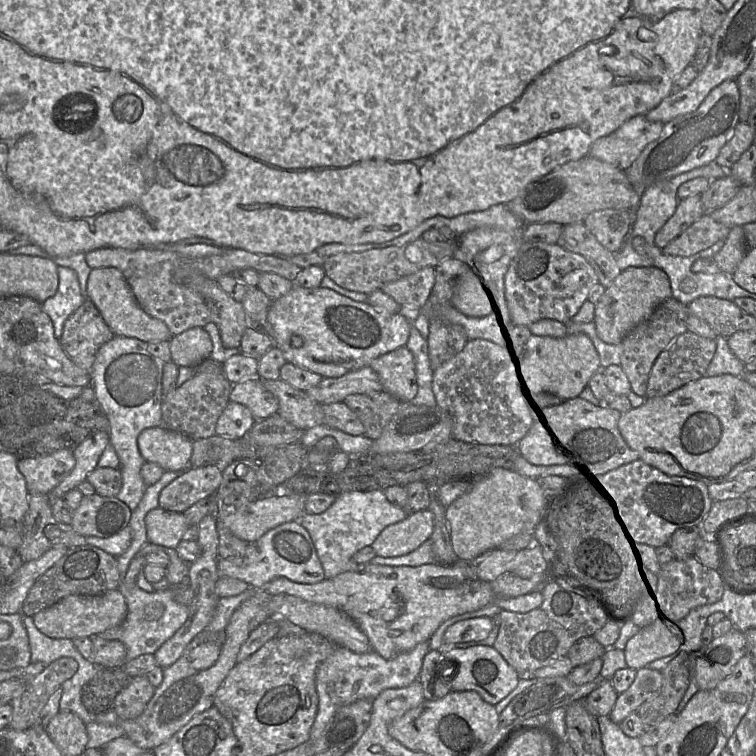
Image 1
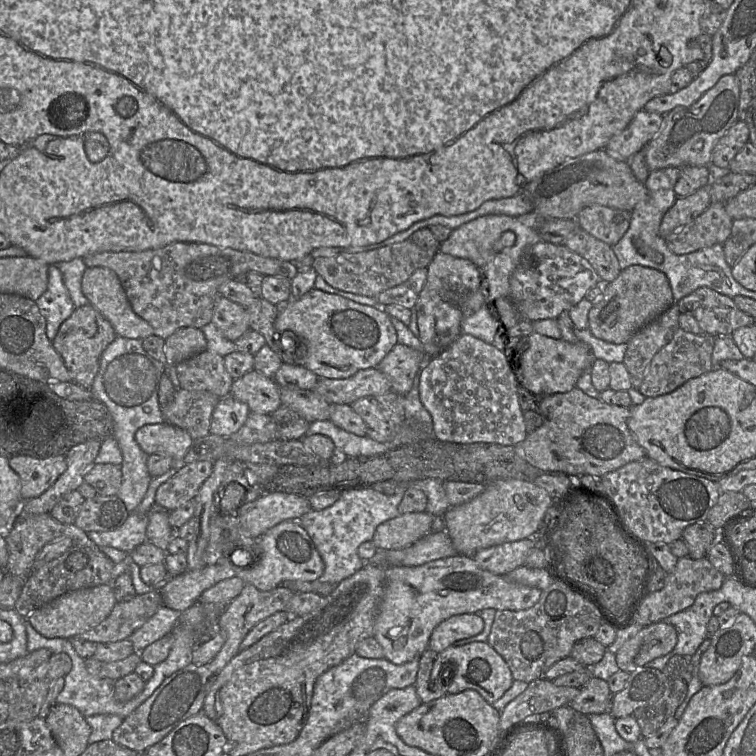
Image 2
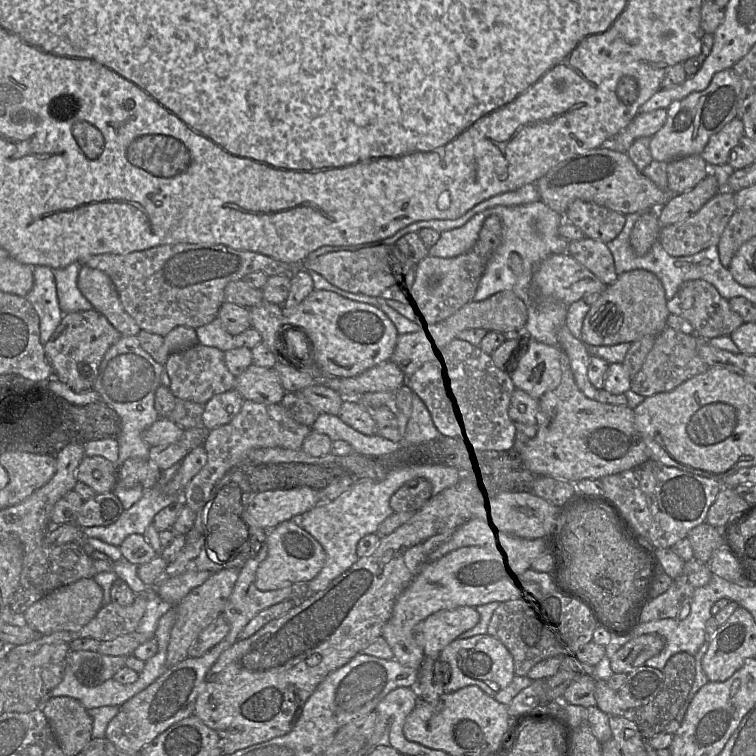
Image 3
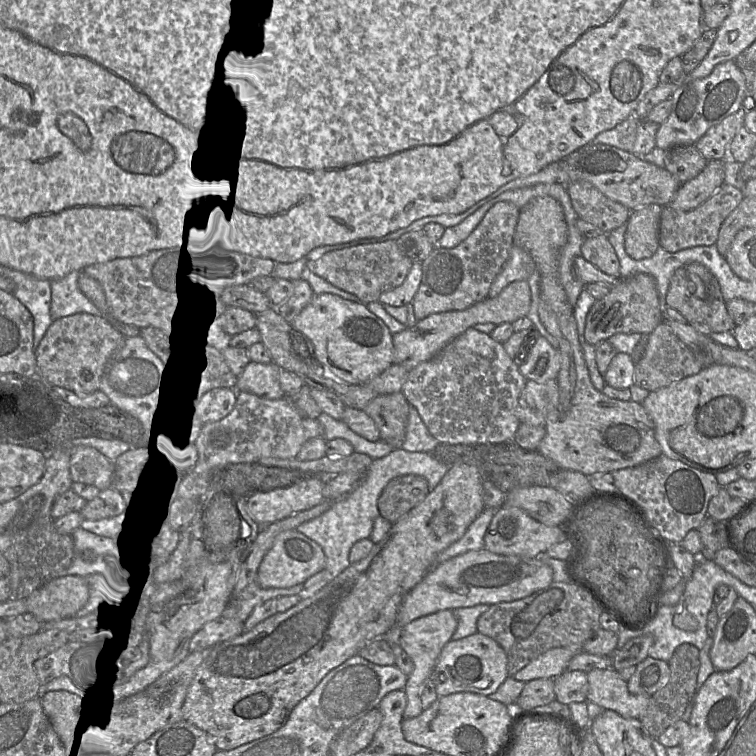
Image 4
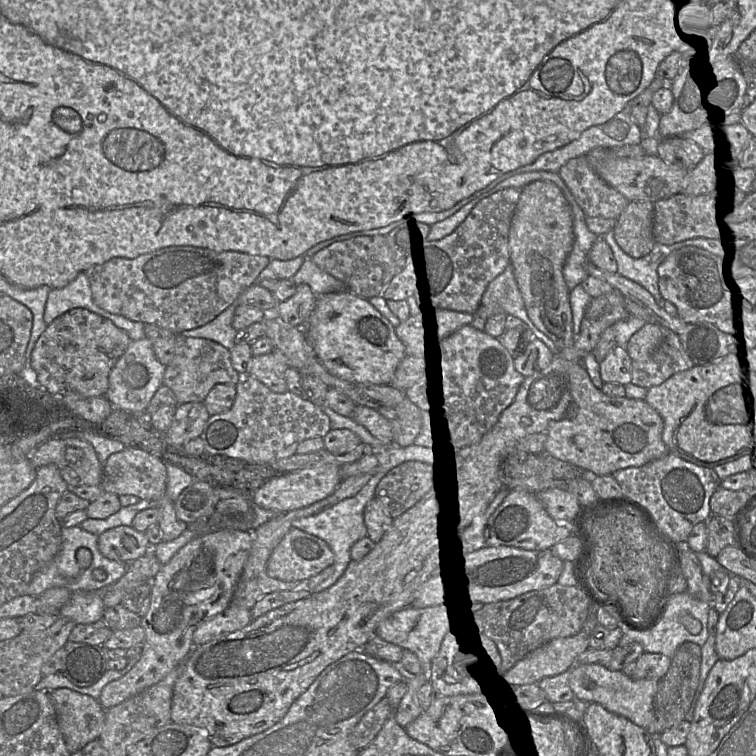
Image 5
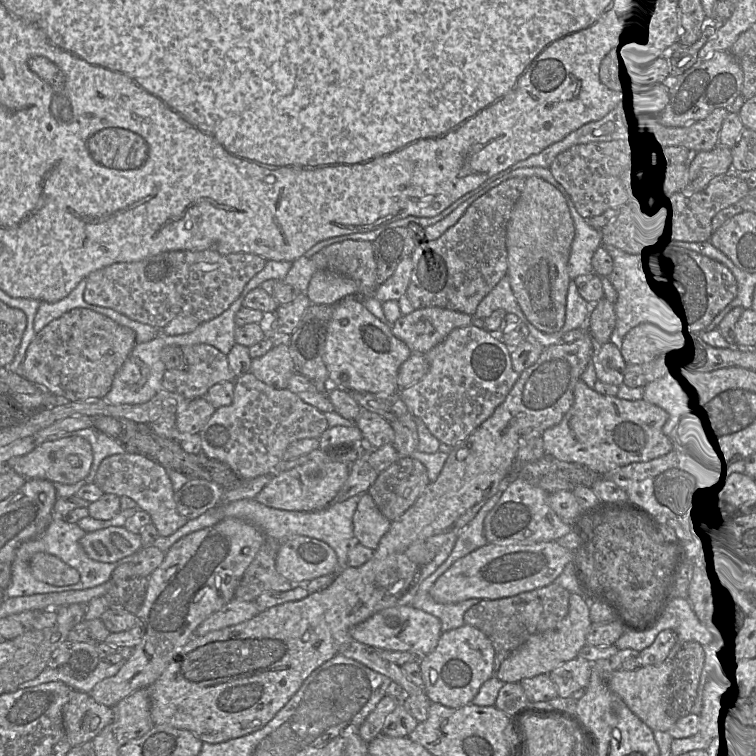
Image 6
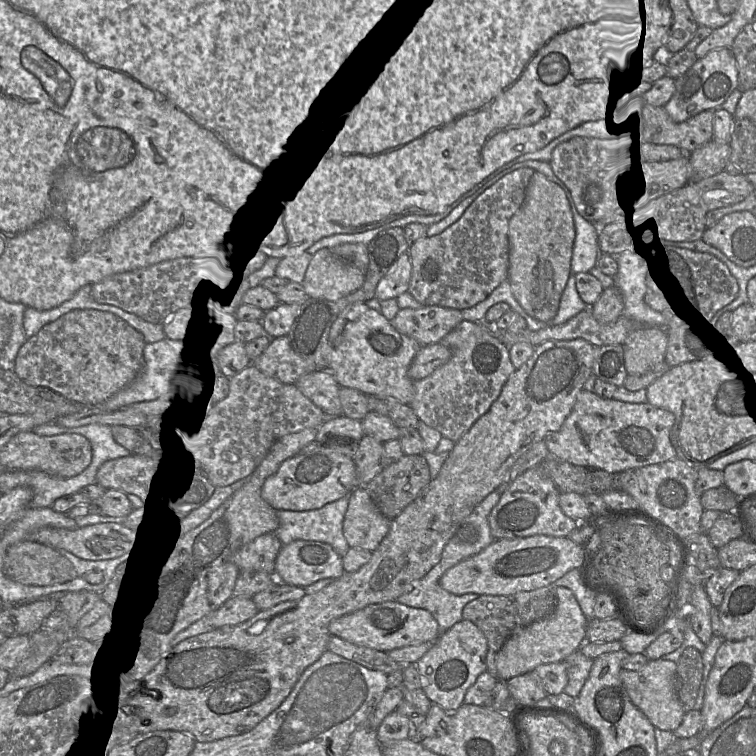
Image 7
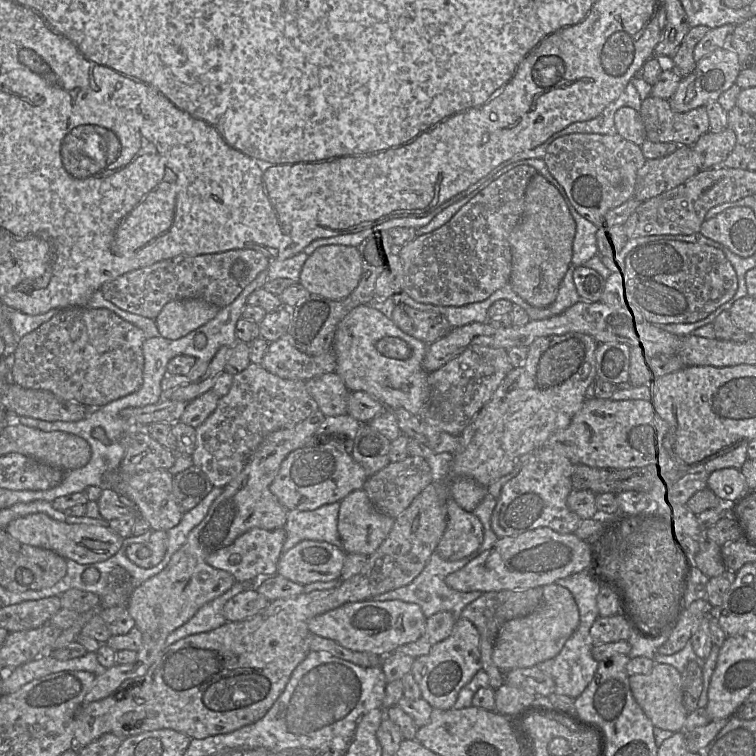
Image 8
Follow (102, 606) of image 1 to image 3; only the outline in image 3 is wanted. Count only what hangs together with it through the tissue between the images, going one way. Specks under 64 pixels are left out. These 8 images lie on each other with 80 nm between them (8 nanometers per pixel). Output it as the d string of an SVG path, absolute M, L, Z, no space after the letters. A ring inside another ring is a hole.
M82 578L61 586L33 603L22 614L26 623L38 634L76 631L87 624L103 606L103 591L93 578Z

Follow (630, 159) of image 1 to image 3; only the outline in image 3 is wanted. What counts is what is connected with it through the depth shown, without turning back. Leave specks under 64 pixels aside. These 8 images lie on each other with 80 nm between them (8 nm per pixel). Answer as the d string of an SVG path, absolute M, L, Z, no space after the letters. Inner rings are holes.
M660 108L648 113L639 113L632 122L610 142L610 148L626 153L633 142L640 137L652 137L664 125L667 110Z

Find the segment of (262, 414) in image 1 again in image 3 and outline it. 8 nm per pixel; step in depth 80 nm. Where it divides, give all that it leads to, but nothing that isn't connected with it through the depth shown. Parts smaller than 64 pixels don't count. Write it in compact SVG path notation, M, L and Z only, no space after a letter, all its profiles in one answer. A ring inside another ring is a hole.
M250 365L236 377L234 390L244 400L263 404L281 403L287 393L282 387L275 368Z

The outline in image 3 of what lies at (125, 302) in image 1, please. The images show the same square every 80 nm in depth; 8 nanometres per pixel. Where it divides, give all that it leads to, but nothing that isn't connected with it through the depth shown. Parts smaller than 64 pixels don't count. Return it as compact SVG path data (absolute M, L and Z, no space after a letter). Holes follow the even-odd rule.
M83 265L77 285L94 309L103 314L121 336L138 335L141 328L123 308L118 292L106 273Z

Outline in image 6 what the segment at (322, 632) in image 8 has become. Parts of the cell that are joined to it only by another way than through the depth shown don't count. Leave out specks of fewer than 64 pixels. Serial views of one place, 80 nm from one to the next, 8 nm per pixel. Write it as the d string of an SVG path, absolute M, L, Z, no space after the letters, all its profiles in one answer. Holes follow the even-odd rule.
M410 605L386 608L350 630L351 638L359 643L375 649L412 652L418 659L436 648L441 634L441 622L437 617Z

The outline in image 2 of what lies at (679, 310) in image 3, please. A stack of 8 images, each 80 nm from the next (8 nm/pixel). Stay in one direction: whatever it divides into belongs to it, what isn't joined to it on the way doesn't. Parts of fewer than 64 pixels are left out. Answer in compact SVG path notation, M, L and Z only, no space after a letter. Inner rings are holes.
M707 287L696 289L689 295L678 300L676 304L680 313L690 315L696 319L704 334L715 338L731 336L735 330L755 324L753 317L740 310L732 298Z

